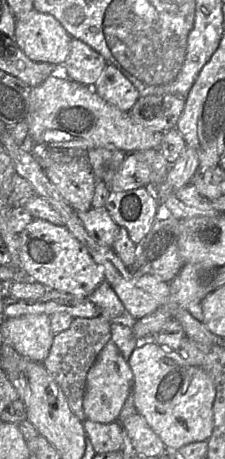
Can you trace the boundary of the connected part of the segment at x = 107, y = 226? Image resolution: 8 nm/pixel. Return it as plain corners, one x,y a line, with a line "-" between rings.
105,207
90,208
85,212
77,212
77,215
92,239
102,246
112,248
119,227

